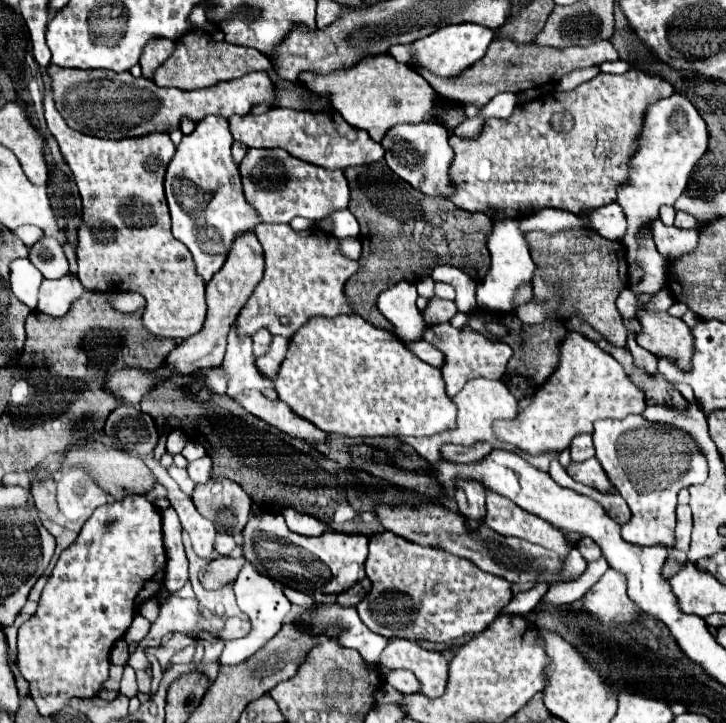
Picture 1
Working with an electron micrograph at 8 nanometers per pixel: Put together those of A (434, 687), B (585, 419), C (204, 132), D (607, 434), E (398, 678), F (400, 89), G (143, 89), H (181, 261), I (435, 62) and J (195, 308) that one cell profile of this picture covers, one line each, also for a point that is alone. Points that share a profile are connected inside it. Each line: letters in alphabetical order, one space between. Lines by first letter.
A
B
C
D
E
F
G
H J
I

